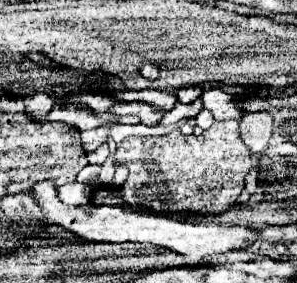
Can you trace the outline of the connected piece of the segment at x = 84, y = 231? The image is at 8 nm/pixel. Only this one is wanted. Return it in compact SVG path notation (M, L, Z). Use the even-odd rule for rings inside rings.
M49 181L35 183L31 187L31 197L35 199L37 207L43 211L49 225L57 225L65 231L71 231L75 237L85 239L85 241L111 241L111 243L139 241L139 243L165 247L165 249L171 249L171 251L177 251L181 255L189 255L195 259L203 259L203 257L227 253L233 249L245 249L253 243L253 239L261 237L261 231L253 229L253 227L193 225L193 223L185 223L179 219L171 219L171 217L155 215L155 213L147 213L147 211L145 213L131 213L131 211L123 211L121 207L93 205L93 203L81 205L81 207L71 207L59 199L55 185Z

